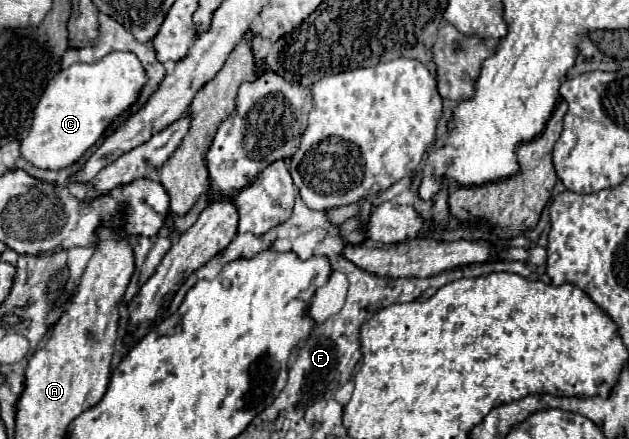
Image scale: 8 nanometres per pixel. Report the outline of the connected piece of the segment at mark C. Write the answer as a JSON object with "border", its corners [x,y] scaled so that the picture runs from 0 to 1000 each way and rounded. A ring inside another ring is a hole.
{"border":[[[203,116],[172,121],[169,130],[162,130],[159,139],[146,148],[121,144],[108,157],[99,157],[95,166],[86,171],[86,180],[79,180],[73,207],[67,212],[60,230],[48,303],[35,321],[35,335],[32,335],[35,358],[41,358],[51,376],[64,385],[102,385],[102,380],[118,376],[165,308],[165,298],[178,285],[178,276],[191,267],[197,253],[203,253],[219,230],[219,216],[226,198],[232,194],[232,185],[235,185],[232,157],[226,153],[223,134]]]}

